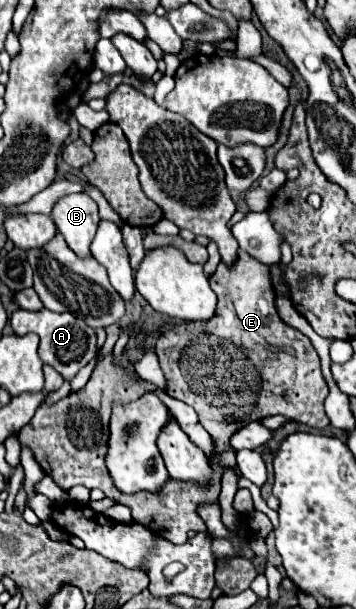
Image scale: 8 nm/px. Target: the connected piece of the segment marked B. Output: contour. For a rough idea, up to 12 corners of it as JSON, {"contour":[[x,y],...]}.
{"contour":[[88,194],[62,196],[52,220],[66,244],[90,254],[100,216]]}

